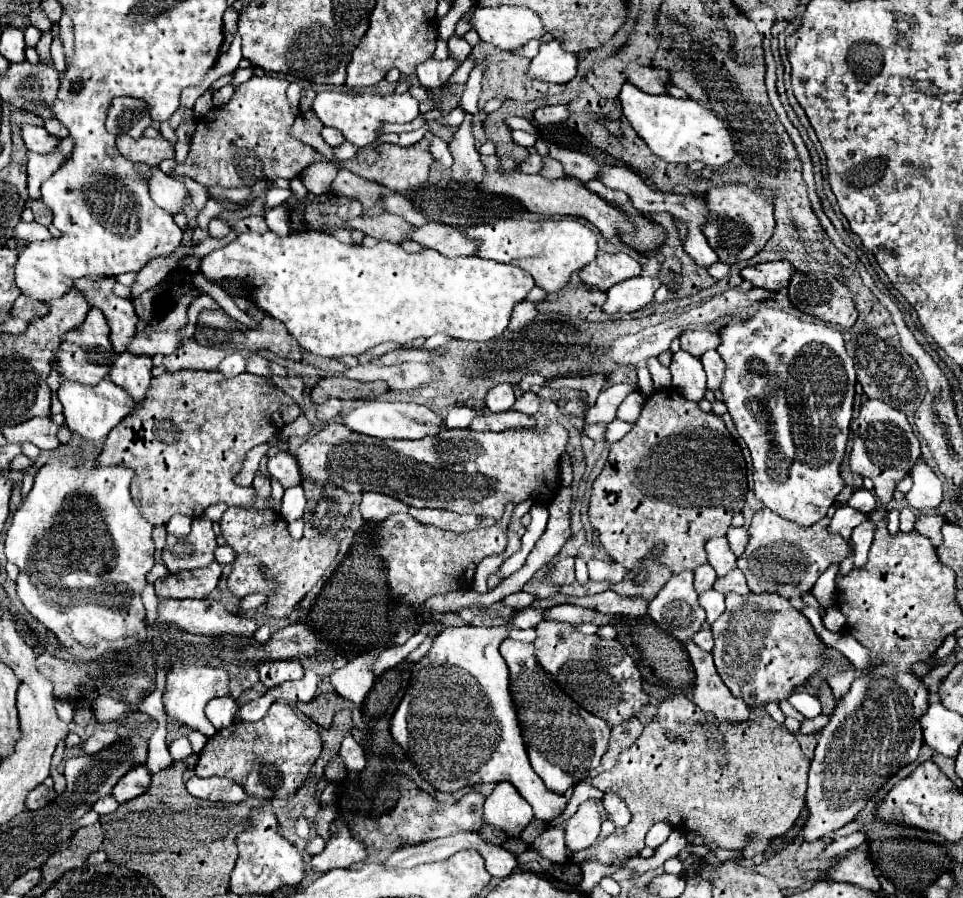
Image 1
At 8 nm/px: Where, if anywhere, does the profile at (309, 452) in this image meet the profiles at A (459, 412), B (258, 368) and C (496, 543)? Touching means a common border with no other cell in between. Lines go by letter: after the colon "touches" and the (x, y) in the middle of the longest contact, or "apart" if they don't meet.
A: touches (455, 428)
B: apart
C: touches (504, 509)

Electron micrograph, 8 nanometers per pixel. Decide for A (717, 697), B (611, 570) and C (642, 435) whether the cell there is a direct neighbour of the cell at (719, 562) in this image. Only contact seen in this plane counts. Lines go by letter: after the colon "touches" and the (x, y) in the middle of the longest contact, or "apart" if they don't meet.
A: apart
B: apart
C: touches (706, 553)

